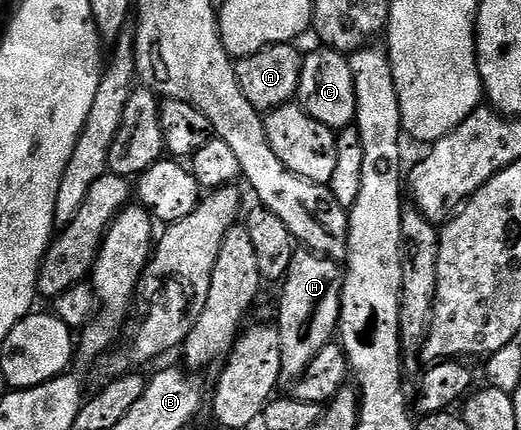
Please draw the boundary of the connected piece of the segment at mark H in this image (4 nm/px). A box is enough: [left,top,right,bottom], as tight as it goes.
[277,248,344,388]

